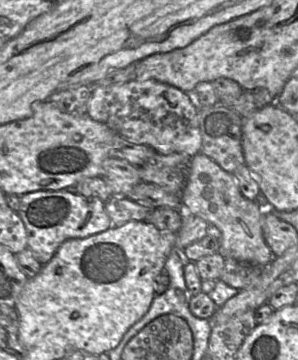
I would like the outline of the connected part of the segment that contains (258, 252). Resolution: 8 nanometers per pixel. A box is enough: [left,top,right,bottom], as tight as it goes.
[181,153,274,265]

